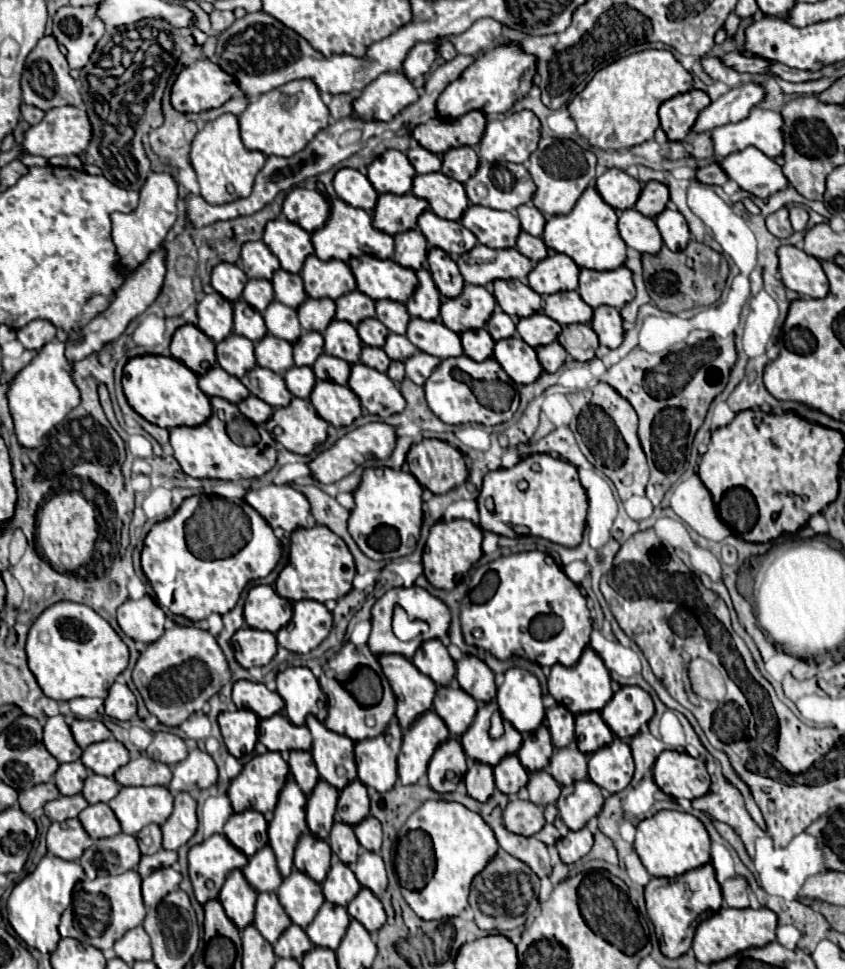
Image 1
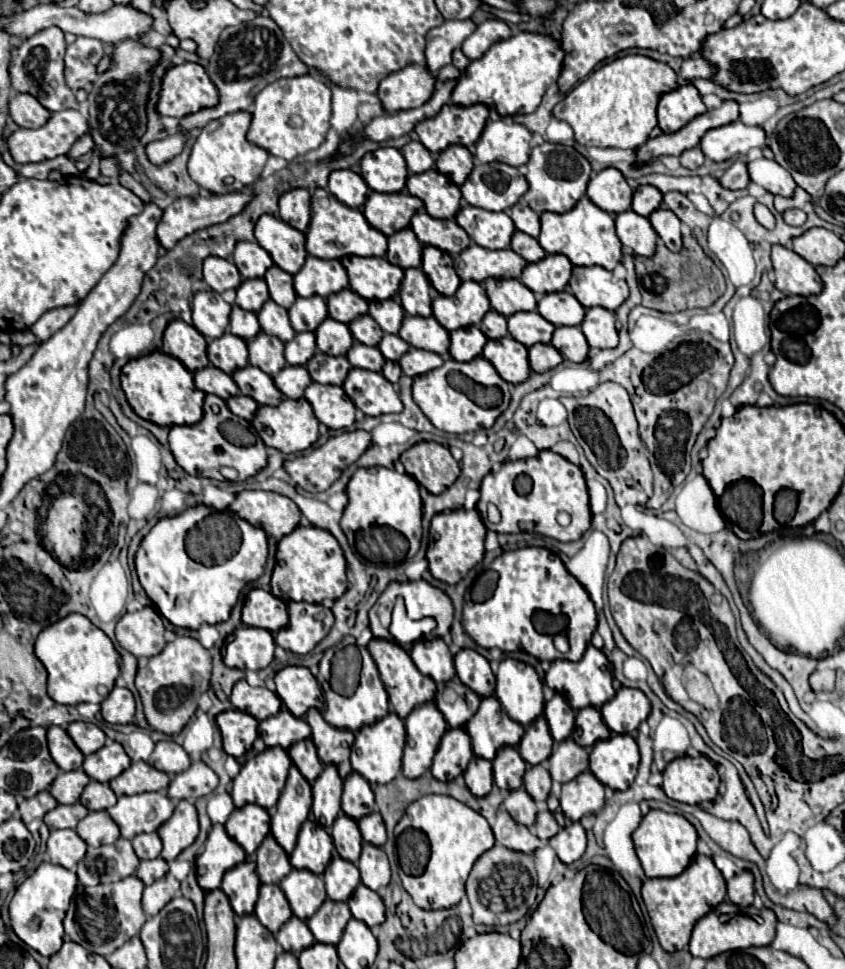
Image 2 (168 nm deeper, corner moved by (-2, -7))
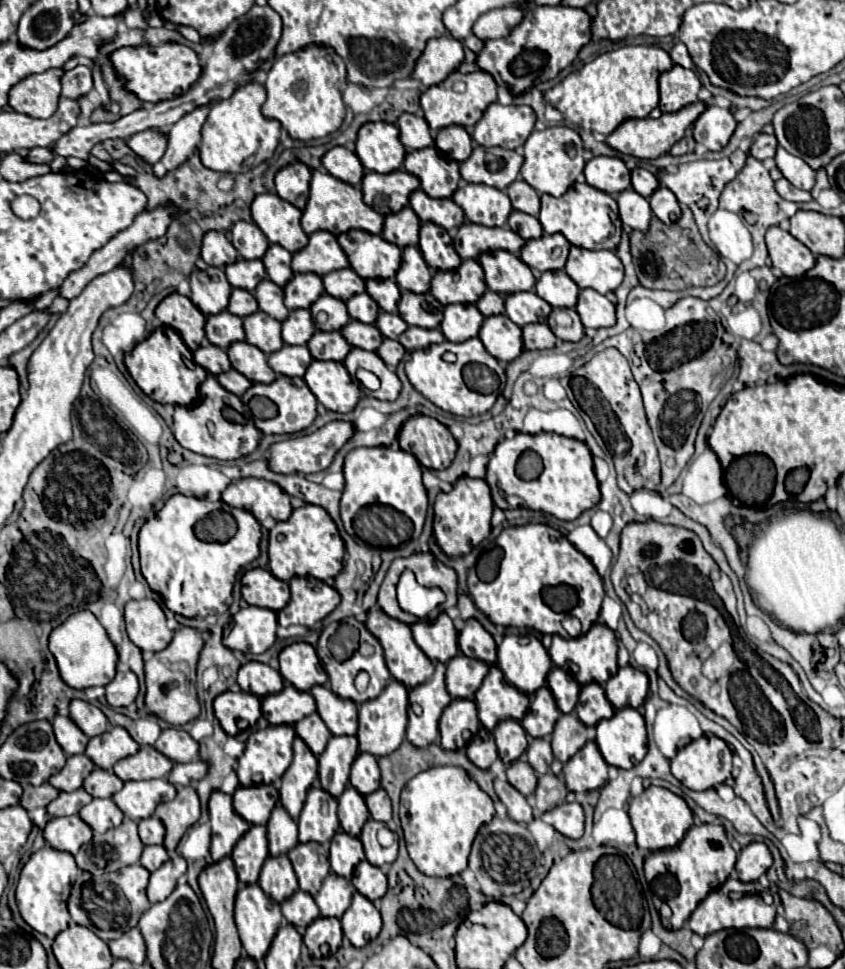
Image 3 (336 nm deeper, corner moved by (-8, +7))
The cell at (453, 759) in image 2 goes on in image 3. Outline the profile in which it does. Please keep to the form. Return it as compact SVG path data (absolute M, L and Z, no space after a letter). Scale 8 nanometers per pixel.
M456 698L446 706L440 718L440 738L442 748L458 750L464 748L470 736L480 728L476 702L468 698Z

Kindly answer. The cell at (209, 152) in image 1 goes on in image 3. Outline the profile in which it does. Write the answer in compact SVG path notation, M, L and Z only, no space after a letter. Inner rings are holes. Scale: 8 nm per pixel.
M254 80L246 82L242 90L236 90L230 98L222 102L214 102L210 114L202 126L202 142L200 142L200 160L206 168L216 172L246 172L252 166L262 164L272 158L278 140L280 140L280 122L272 118L262 118L262 102L266 100L264 86ZM246 160L252 160L250 166L244 166Z

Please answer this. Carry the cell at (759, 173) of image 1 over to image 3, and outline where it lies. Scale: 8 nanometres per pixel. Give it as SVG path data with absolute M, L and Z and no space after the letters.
M782 146L776 152L776 164L786 180L790 180L800 190L812 190L816 184L816 172L798 156L786 152Z

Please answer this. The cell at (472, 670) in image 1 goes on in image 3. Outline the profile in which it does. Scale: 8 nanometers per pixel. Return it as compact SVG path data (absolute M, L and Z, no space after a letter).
M476 618L466 620L466 624L458 636L458 646L470 658L478 658L488 664L496 662L496 642L490 636L490 632L486 632L484 626Z

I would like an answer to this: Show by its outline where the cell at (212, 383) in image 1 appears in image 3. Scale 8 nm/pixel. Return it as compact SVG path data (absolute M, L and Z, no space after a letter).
M202 342L202 346L198 346L198 350L194 350L194 360L196 360L196 364L200 364L206 372L210 372L214 376L220 372L228 372L232 368L226 350L218 348L210 342Z

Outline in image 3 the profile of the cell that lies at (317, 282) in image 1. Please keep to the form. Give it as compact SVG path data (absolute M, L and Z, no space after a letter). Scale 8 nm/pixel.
M318 230L308 236L308 244L292 254L292 270L306 274L314 272L324 276L332 270L340 270L348 266L348 258L342 252L334 234Z

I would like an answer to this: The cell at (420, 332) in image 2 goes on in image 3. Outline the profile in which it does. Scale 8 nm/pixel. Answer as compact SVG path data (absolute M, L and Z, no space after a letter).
M402 292L398 300L398 312L410 326L438 328L442 322L442 304L430 294Z

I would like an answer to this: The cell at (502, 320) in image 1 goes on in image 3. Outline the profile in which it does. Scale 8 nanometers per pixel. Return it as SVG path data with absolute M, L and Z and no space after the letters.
M486 290L482 298L476 302L476 308L484 316L494 316L494 314L504 314L504 298L492 290Z

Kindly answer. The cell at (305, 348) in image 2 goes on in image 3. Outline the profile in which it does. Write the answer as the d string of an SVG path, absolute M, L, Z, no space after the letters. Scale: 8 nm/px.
M292 310L282 322L282 340L286 344L306 344L314 334L314 322L308 310Z

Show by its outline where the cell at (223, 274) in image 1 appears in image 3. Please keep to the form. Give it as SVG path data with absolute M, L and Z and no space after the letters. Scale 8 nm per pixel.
M210 230L204 234L200 256L208 266L216 266L216 268L228 266L238 260L238 252L228 240L228 234L218 230Z

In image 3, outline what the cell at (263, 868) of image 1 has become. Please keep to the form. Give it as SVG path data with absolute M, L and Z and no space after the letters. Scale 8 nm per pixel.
M276 804L266 828L268 848L272 856L286 854L298 844L298 824L294 818L290 818L290 814L286 814L286 808L282 804Z

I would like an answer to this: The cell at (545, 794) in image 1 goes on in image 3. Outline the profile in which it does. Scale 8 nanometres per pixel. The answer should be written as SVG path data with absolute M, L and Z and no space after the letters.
M532 738L530 744L528 744L528 748L526 748L526 758L528 758L528 764L538 774L546 774L550 770L552 760L554 760L550 742L546 738Z

